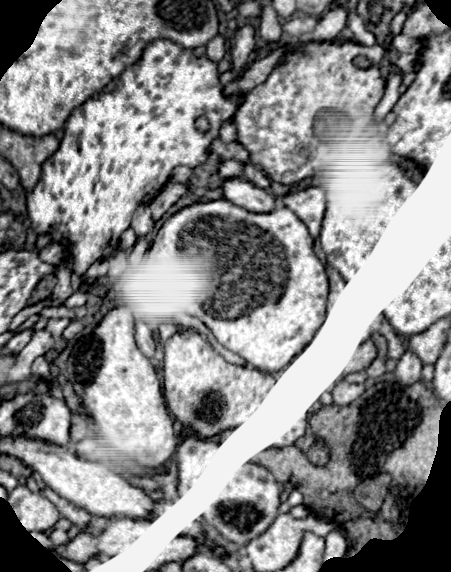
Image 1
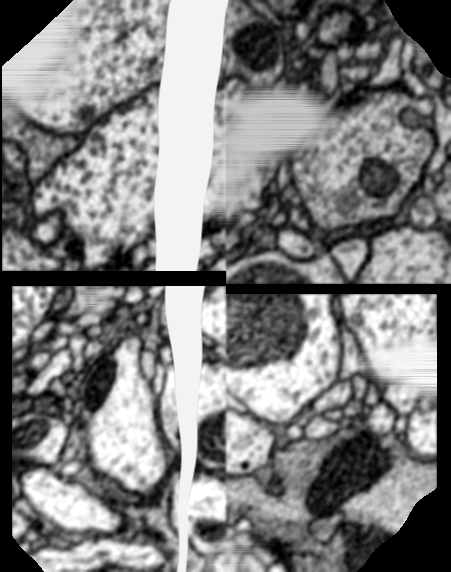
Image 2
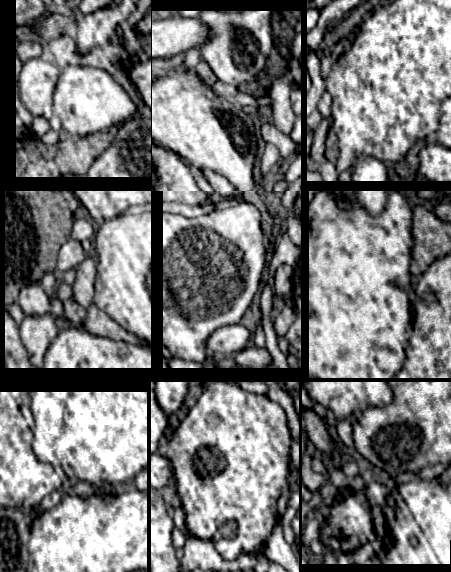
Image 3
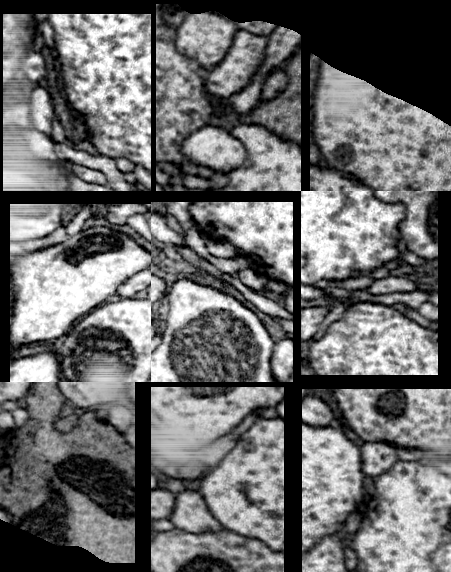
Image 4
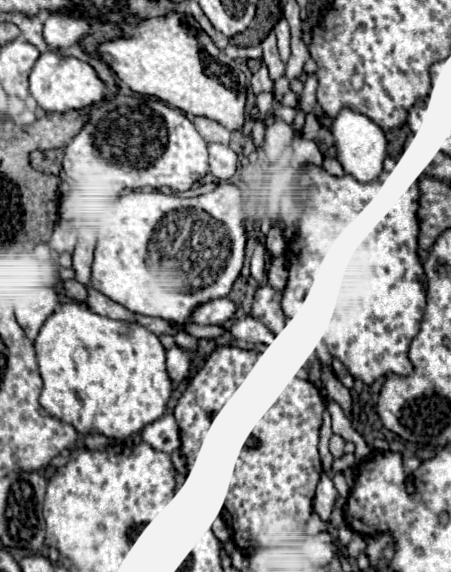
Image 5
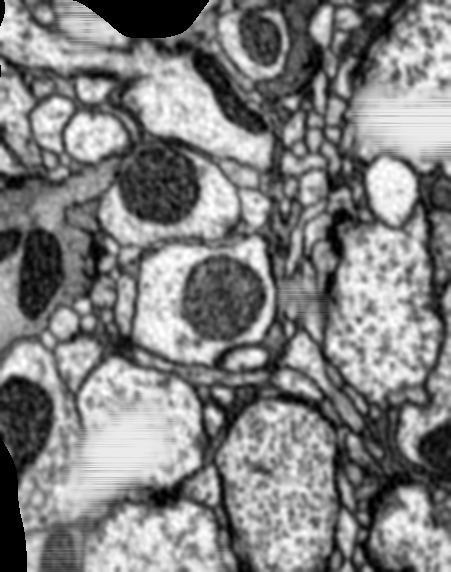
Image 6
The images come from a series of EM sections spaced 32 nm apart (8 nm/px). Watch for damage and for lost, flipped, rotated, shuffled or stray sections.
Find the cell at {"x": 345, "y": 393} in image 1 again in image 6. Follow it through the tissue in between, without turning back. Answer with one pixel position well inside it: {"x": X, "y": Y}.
{"x": 104, "y": 292}

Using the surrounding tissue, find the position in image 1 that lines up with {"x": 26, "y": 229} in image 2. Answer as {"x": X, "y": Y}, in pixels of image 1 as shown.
{"x": 24, "y": 241}

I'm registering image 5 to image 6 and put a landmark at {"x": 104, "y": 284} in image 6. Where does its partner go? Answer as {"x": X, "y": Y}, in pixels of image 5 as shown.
{"x": 64, "y": 229}

